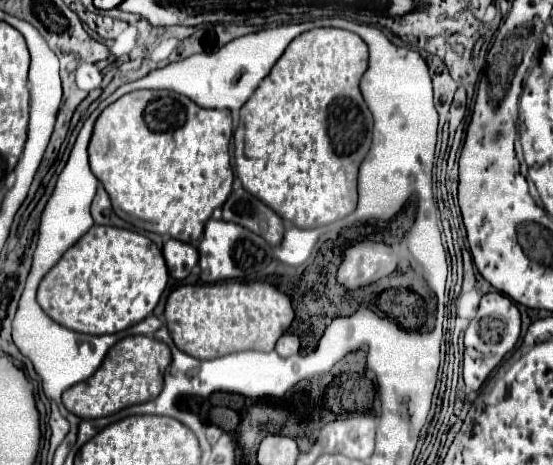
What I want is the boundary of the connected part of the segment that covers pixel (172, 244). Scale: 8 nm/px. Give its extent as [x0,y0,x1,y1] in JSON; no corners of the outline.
[163,238,199,280]

